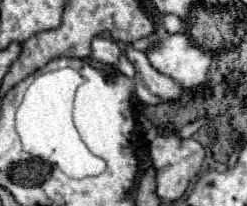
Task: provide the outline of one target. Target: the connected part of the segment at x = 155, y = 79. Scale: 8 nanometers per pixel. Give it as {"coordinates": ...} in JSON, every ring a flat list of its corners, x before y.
{"coordinates":[[126,45,124,55,136,69,136,95,142,103,154,105,160,101,170,101,170,99,174,101,182,95,182,87,174,83,170,77,158,73,150,65,146,53,140,53,132,45]]}

